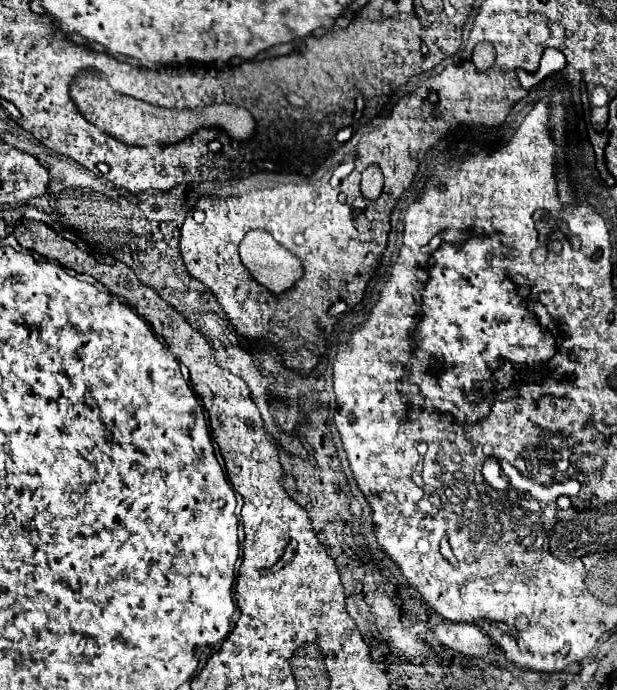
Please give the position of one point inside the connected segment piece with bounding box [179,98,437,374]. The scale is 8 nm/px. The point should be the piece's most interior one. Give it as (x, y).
(339, 253)

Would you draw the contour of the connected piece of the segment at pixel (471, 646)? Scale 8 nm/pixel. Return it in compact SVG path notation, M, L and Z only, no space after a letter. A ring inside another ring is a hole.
M439 622L431 626L435 638L463 654L471 654L475 658L487 658L493 650L491 640L473 624L455 624L455 622Z

